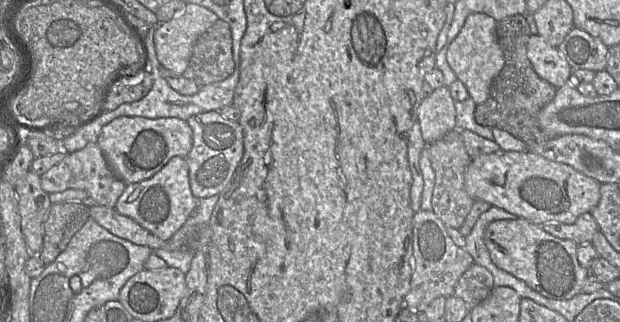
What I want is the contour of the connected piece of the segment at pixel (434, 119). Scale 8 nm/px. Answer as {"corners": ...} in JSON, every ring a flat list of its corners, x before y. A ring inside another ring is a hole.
{"corners":[[447,86,435,89,429,97,421,101,417,121,426,144,438,141,456,129,454,100]]}

